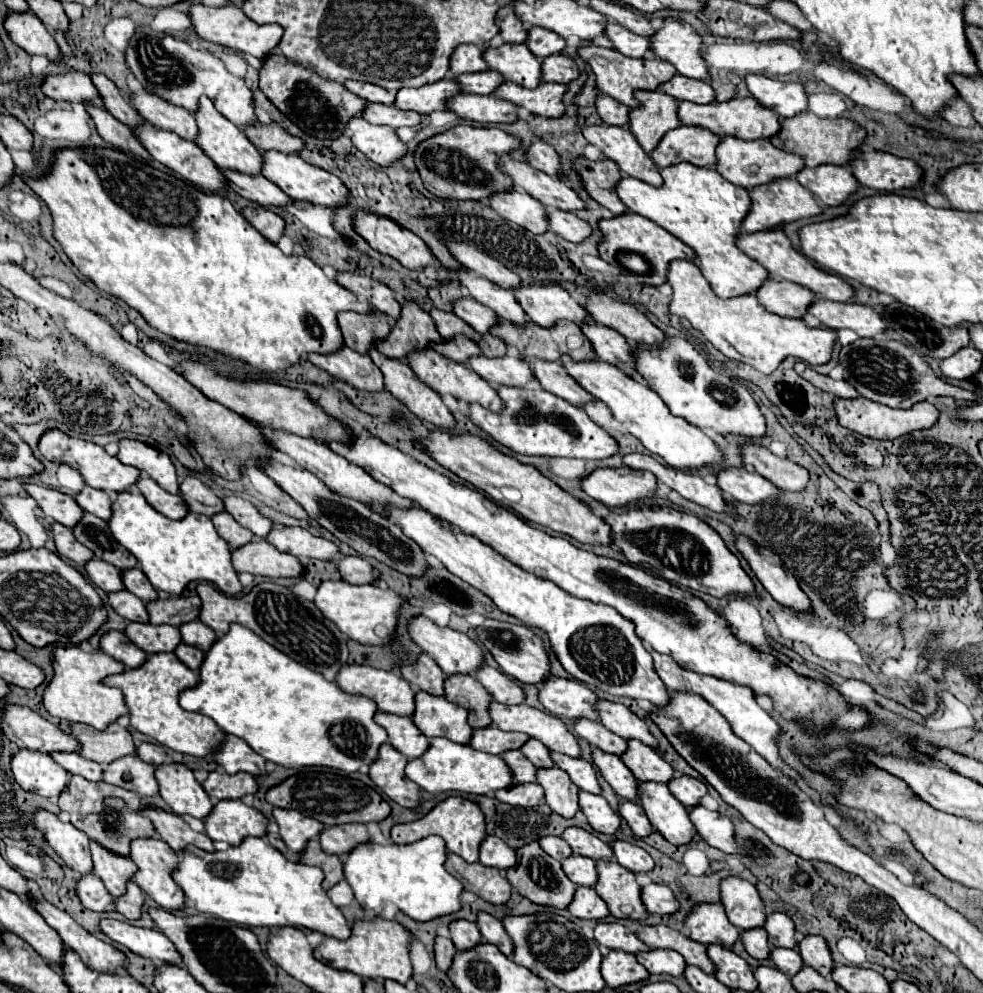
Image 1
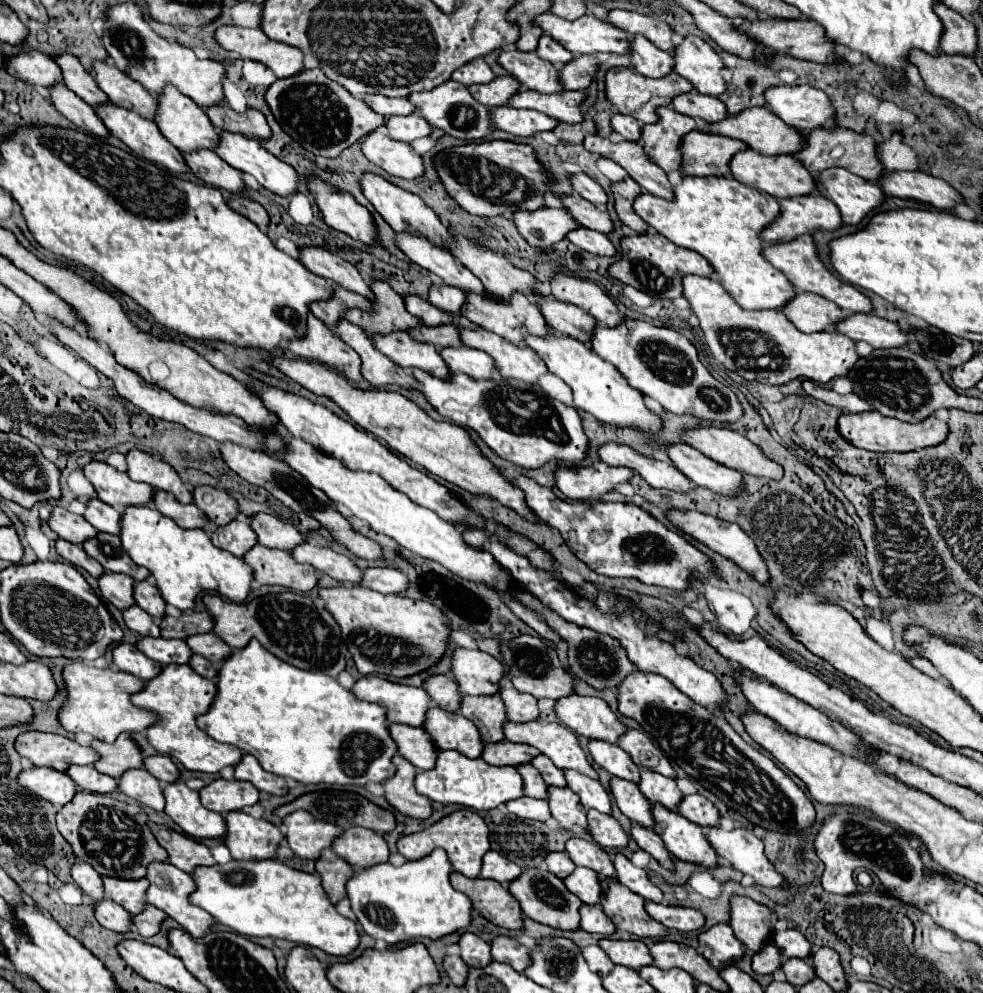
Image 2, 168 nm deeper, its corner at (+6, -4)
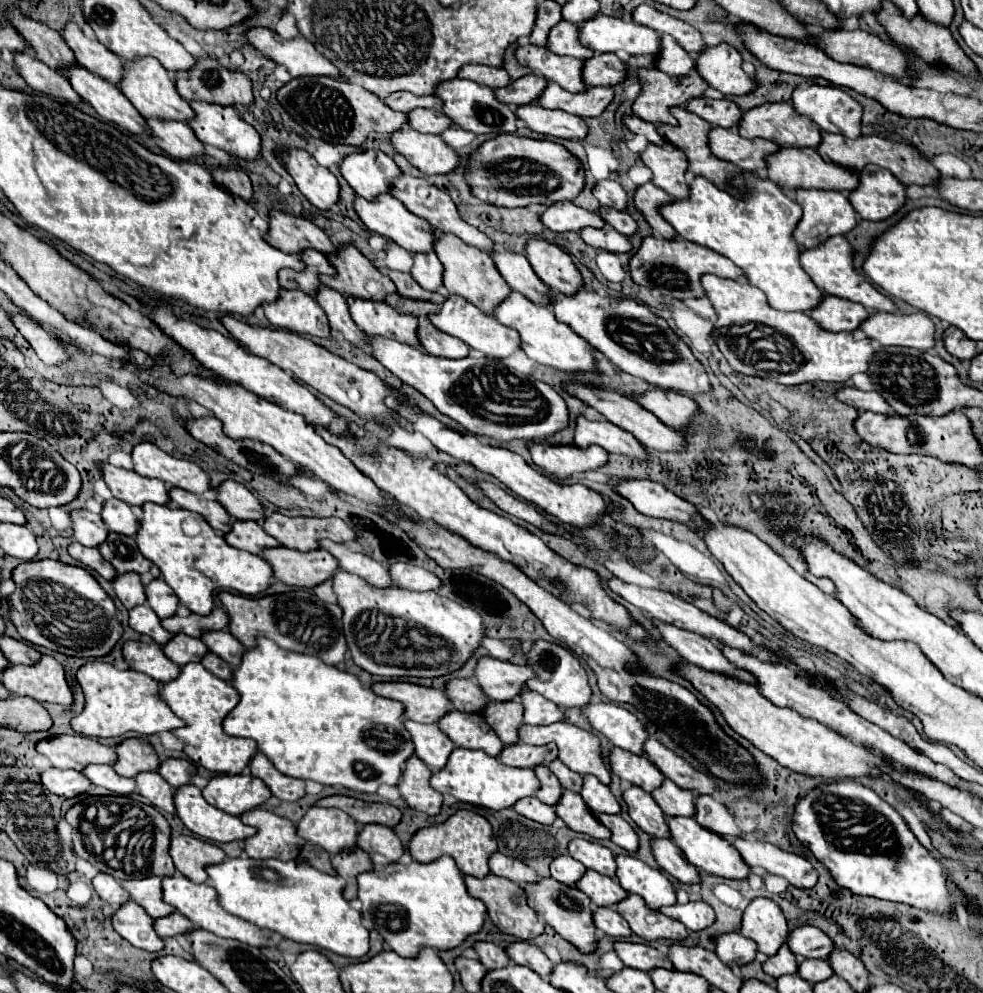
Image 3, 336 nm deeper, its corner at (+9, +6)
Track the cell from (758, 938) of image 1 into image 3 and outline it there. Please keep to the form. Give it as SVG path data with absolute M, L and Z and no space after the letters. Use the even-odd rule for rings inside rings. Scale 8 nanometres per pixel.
M781 947L781 951L773 957L767 959L767 963L763 963L763 971L771 977L781 977L781 975L791 975L791 973L797 973L799 969L799 961L797 957L789 951L789 947Z

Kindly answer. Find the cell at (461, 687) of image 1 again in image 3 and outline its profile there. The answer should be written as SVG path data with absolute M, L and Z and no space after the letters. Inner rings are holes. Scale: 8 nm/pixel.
M519 697L509 703L489 701L481 715L505 745L519 743L519 727L523 725L523 705Z

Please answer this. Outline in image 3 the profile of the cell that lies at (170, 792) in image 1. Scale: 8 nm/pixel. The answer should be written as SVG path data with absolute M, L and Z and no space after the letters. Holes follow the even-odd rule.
M185 785L175 793L175 807L185 827L201 839L215 843L243 841L257 833L257 829L243 825L239 817L227 815L209 805L195 785Z

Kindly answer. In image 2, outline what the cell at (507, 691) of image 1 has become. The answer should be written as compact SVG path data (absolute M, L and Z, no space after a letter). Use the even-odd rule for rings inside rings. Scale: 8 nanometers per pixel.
M502 687L500 697L504 701L508 721L516 721L516 723L534 721L540 713L538 705L536 705L536 699L528 693L516 693L516 689L512 689L512 687L508 687L508 689Z

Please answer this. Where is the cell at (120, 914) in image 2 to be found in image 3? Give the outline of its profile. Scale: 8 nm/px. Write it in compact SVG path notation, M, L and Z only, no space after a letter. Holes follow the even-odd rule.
M133 901L117 909L117 913L113 915L113 927L123 939L127 939L137 949L145 949L149 953L163 951L163 939L157 935L153 919L141 905Z

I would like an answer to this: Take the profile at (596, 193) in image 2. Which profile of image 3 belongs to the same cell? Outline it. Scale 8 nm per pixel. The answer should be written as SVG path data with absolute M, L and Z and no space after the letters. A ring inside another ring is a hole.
M599 181L597 187L593 189L593 193L603 207L611 207L611 209L617 209L617 211L627 209L629 197L617 181Z

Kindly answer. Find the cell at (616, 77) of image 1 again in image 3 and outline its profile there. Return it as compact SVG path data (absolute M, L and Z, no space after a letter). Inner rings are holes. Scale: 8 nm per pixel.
M699 73L687 77L667 77L667 81L647 83L641 79L641 95L633 103L633 113L643 121L651 123L669 123L677 125L677 119L671 115L671 107L683 107L687 101L701 97L707 91L707 81Z

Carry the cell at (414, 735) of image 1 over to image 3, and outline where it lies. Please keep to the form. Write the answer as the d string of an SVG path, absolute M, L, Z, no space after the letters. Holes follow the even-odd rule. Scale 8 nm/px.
M405 721L405 727L415 743L415 755L427 763L431 771L441 771L447 765L451 751L455 749L451 739L437 725Z

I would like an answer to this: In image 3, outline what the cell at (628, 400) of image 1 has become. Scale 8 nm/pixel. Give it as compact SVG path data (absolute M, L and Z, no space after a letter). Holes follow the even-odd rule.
M511 291L507 299L503 299L495 309L493 317L509 327L515 327L521 337L521 349L537 363L557 367L565 373L579 373L579 371L593 371L595 369L595 357L593 349L585 339L581 339L569 325L555 319L553 311L545 305L537 305L529 301L519 291Z

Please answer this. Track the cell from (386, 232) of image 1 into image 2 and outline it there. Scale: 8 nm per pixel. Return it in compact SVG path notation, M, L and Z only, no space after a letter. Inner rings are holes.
M316 179L308 181L308 187L314 193L328 227L342 231L354 241L360 241L364 245L380 243L374 231L374 219L370 211L360 203L356 203L356 199L350 193L330 187Z

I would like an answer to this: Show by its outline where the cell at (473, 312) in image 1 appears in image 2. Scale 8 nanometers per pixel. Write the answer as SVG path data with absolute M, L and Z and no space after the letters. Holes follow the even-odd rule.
M432 285L430 287L430 297L428 301L446 311L446 313L454 313L454 315L460 315L460 309L464 307L466 303L466 293L460 291L460 289L452 289L448 285Z

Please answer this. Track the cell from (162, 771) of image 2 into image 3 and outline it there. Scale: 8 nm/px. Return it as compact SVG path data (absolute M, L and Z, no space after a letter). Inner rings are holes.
M167 759L161 763L159 767L159 775L163 775L163 779L179 789L183 785L189 785L189 777L197 775L195 771L195 763L193 761L185 761L185 759Z

